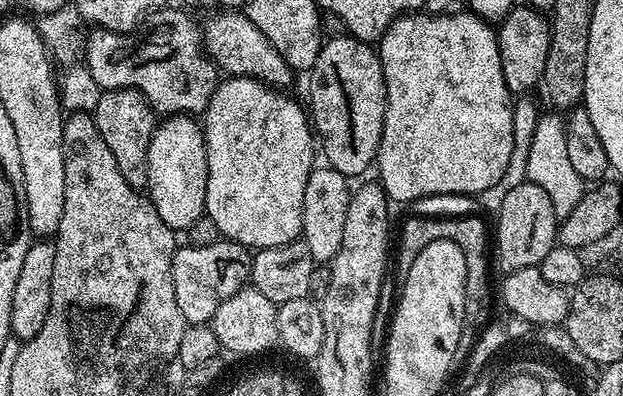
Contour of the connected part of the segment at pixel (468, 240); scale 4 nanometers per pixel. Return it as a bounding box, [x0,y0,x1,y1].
[394,216,490,316]

